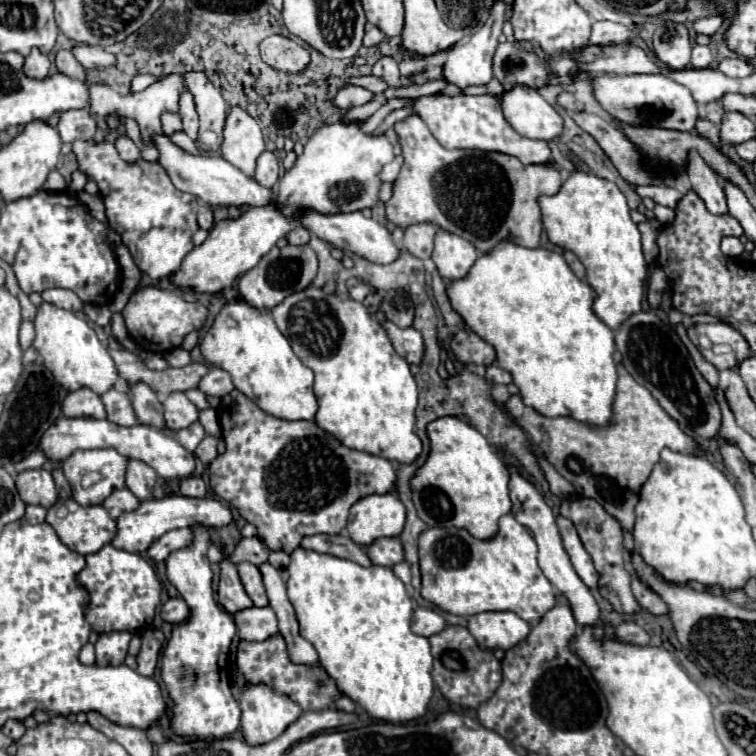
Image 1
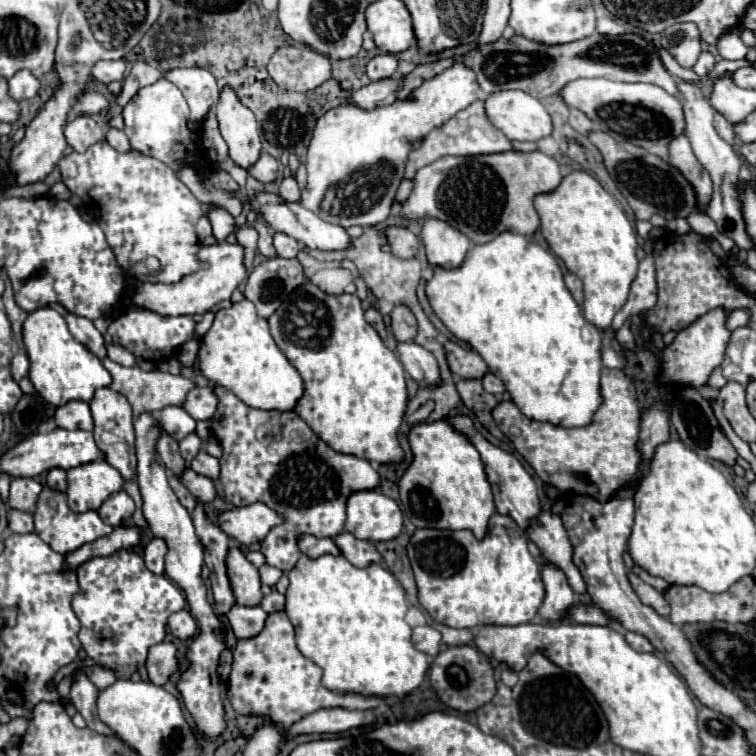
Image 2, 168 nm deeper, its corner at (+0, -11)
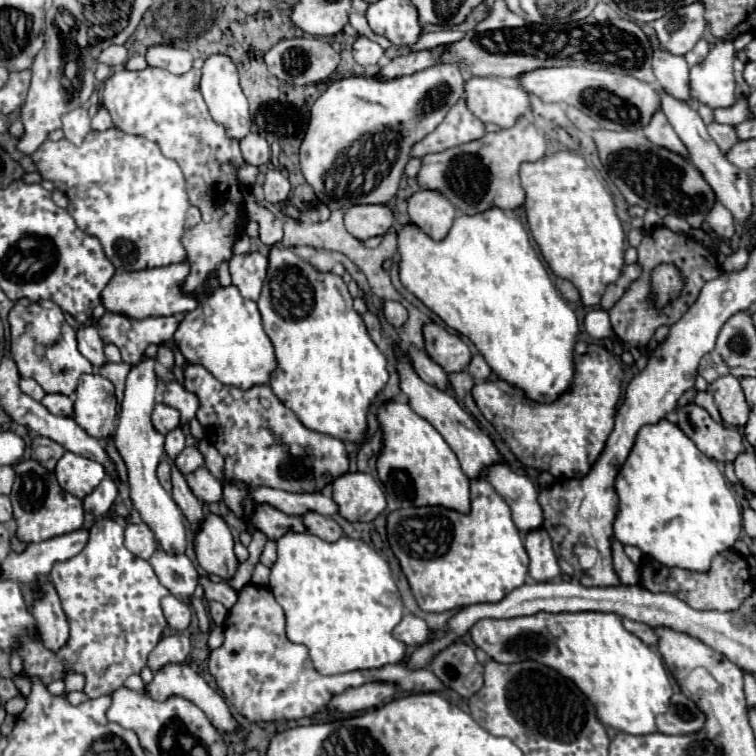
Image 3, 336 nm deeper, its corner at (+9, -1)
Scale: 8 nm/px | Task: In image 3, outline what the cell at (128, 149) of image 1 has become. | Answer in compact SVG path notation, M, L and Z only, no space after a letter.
M99 109L99 113L97 113L97 115L93 117L93 121L91 121L91 127L93 127L95 131L107 131L107 129L113 127L113 121L111 121L107 109Z

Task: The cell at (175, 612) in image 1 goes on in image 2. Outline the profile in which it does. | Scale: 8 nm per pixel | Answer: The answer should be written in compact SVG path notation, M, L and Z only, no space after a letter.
M186 609L172 613L170 619L168 619L168 627L182 641L192 639L198 633L198 625L196 625L194 617L190 615L190 611L186 611Z

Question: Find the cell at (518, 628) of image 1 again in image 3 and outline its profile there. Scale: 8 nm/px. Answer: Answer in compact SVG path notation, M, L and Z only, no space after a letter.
M537 613L515 619L481 619L471 627L473 643L499 663L533 659L569 677L595 705L603 725L619 733L657 733L657 715L667 713L673 685L663 659L627 633L615 613Z

